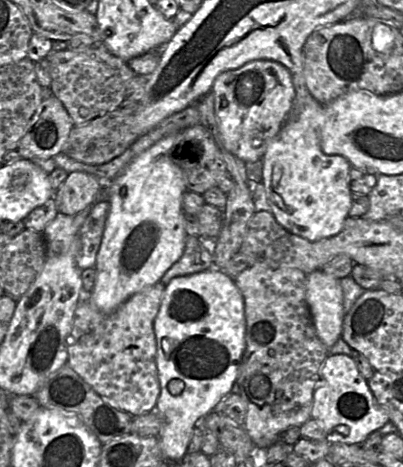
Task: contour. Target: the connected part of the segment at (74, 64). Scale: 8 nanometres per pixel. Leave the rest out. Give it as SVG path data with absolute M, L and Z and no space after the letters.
M100 45L52 51L46 59L50 64L50 91L63 103L74 125L82 125L118 109L125 100L128 83L136 75L128 62Z

